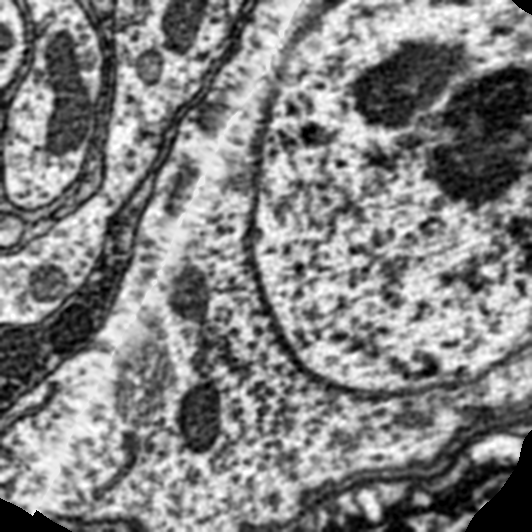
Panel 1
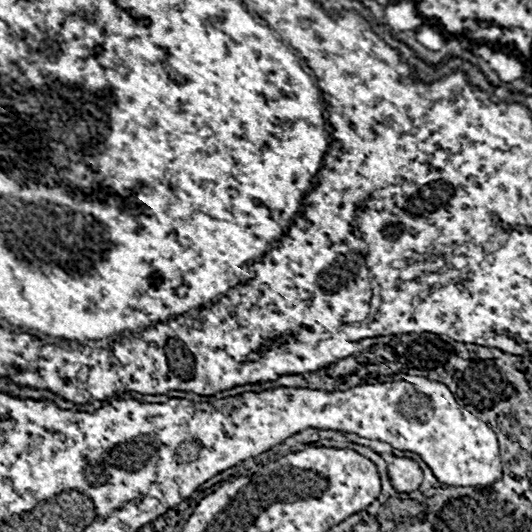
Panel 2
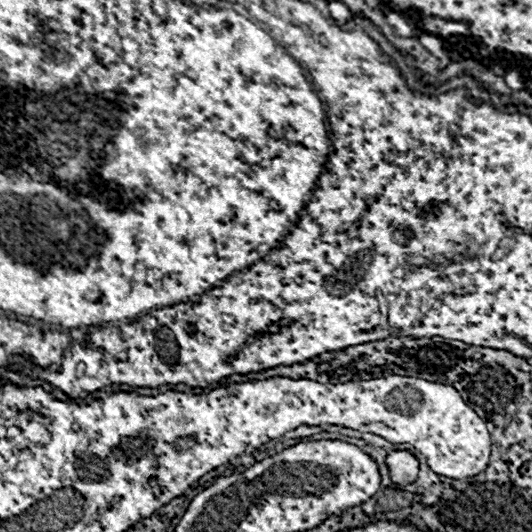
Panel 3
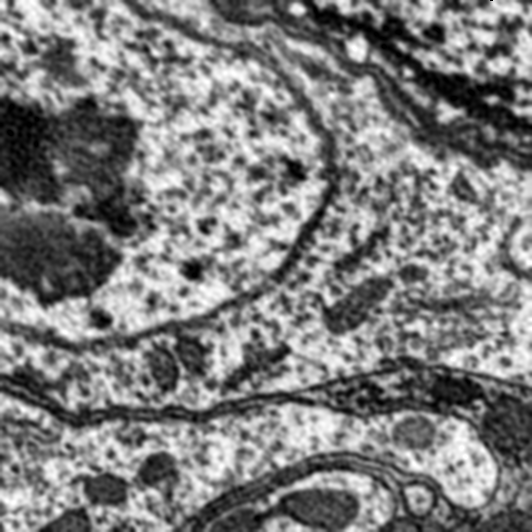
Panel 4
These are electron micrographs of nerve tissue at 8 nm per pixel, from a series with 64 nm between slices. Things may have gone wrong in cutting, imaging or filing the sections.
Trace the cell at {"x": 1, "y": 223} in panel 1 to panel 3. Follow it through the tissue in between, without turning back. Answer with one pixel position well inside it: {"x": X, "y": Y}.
{"x": 403, "y": 466}

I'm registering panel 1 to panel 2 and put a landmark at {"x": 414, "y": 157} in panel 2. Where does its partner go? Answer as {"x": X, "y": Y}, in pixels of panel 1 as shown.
{"x": 244, "y": 425}

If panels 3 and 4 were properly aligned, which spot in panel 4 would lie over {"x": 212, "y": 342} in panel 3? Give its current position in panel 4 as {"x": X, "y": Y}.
{"x": 212, "y": 373}

